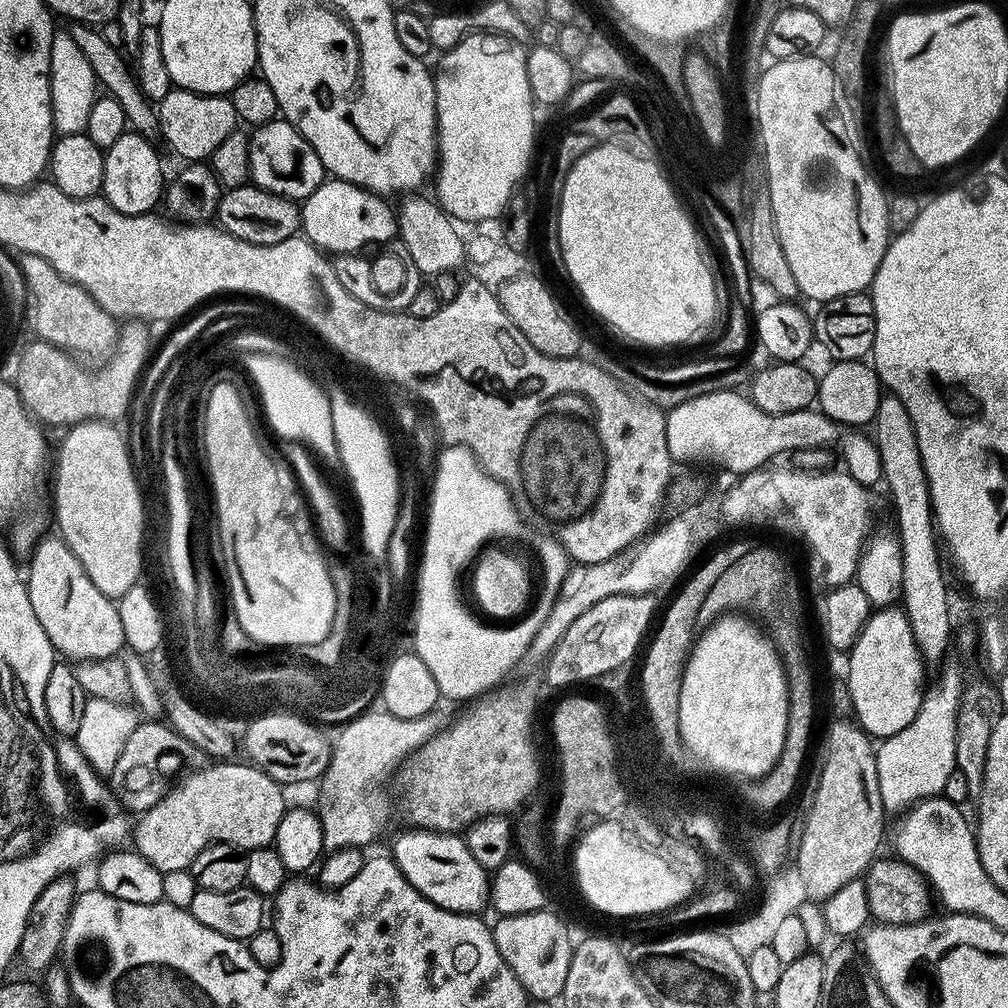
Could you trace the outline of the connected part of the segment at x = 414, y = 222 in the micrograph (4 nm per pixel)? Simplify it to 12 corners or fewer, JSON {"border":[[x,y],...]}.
{"border":[[403,195],[400,242],[421,275],[467,261],[455,221],[431,197]]}

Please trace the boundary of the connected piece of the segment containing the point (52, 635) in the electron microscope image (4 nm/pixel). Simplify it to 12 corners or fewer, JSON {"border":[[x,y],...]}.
{"border":[[61,537],[28,562],[30,606],[72,662],[125,647],[117,601]]}

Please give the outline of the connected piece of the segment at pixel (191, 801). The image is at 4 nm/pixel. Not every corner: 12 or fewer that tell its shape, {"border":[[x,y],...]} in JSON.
{"border":[[251,762],[177,779],[134,824],[162,873],[275,841],[285,789]]}

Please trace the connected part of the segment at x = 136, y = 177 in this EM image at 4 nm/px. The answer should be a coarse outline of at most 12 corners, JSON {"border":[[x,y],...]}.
{"border":[[125,130],[104,154],[103,199],[143,216],[164,176],[153,141]]}

